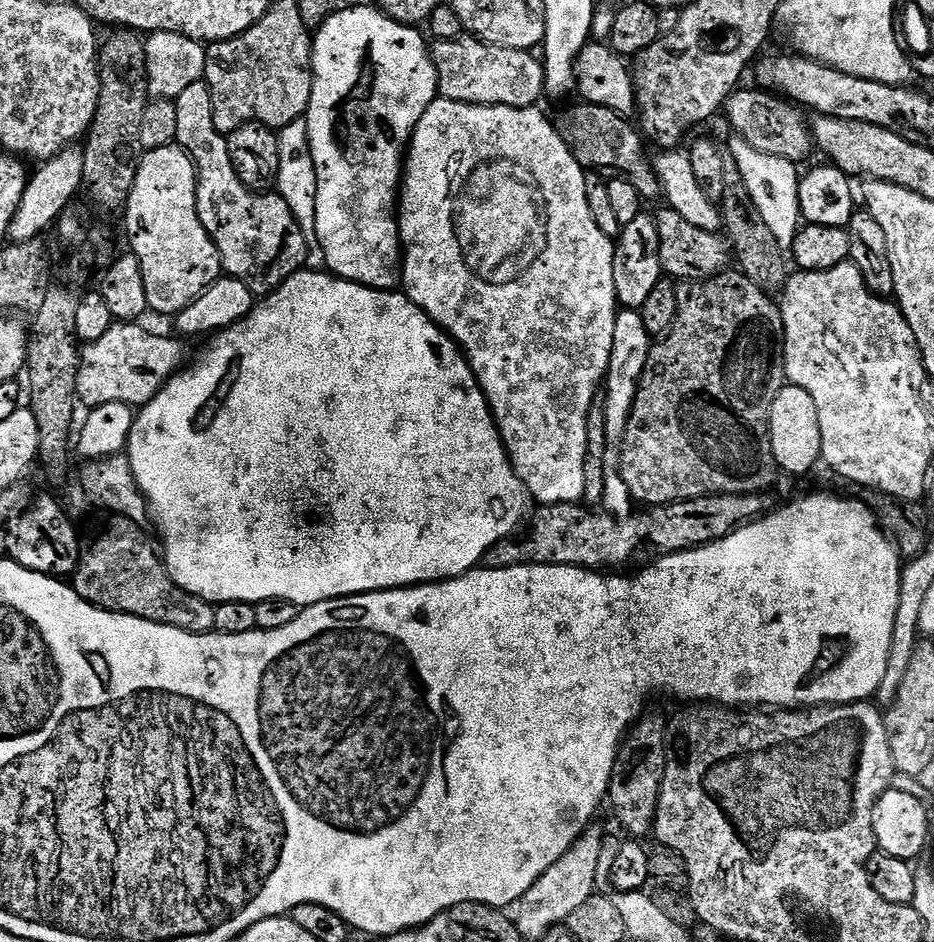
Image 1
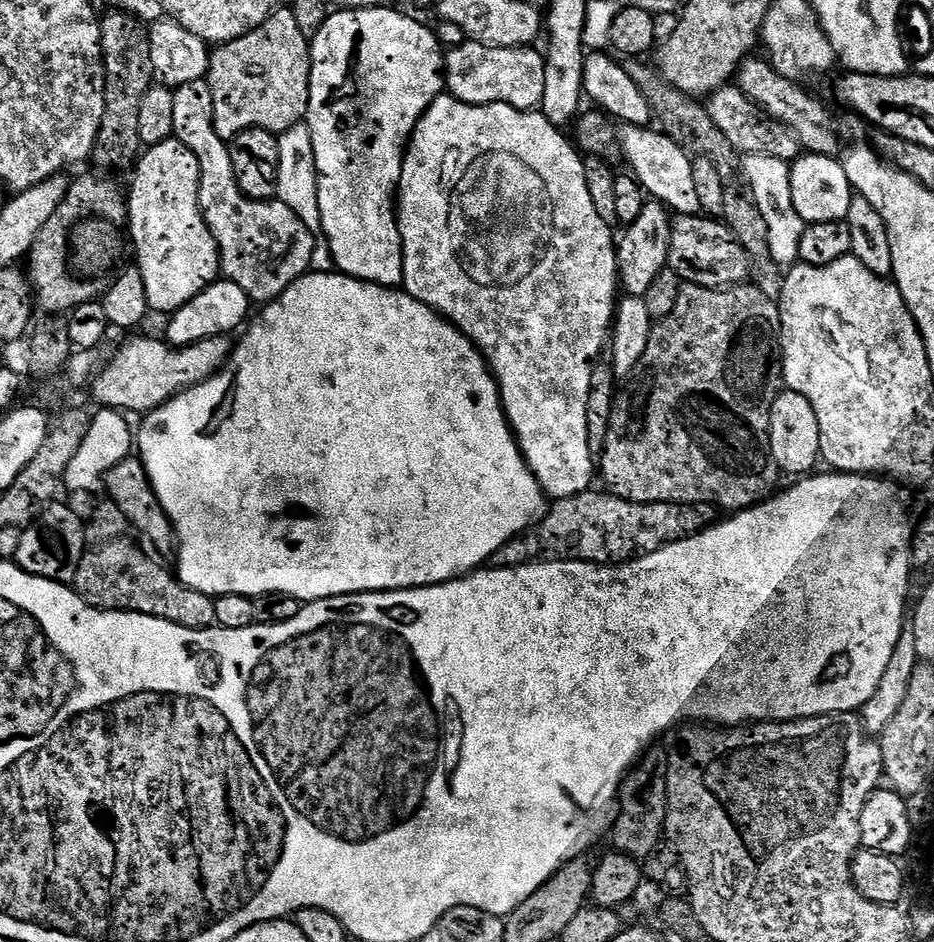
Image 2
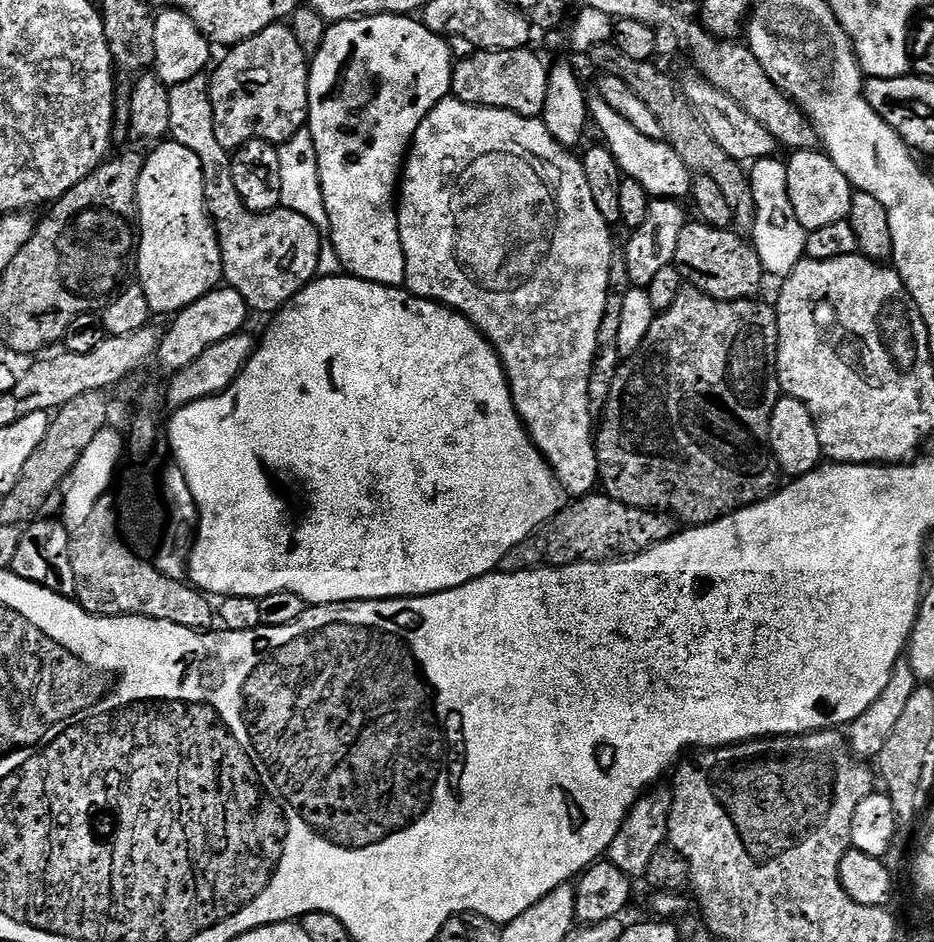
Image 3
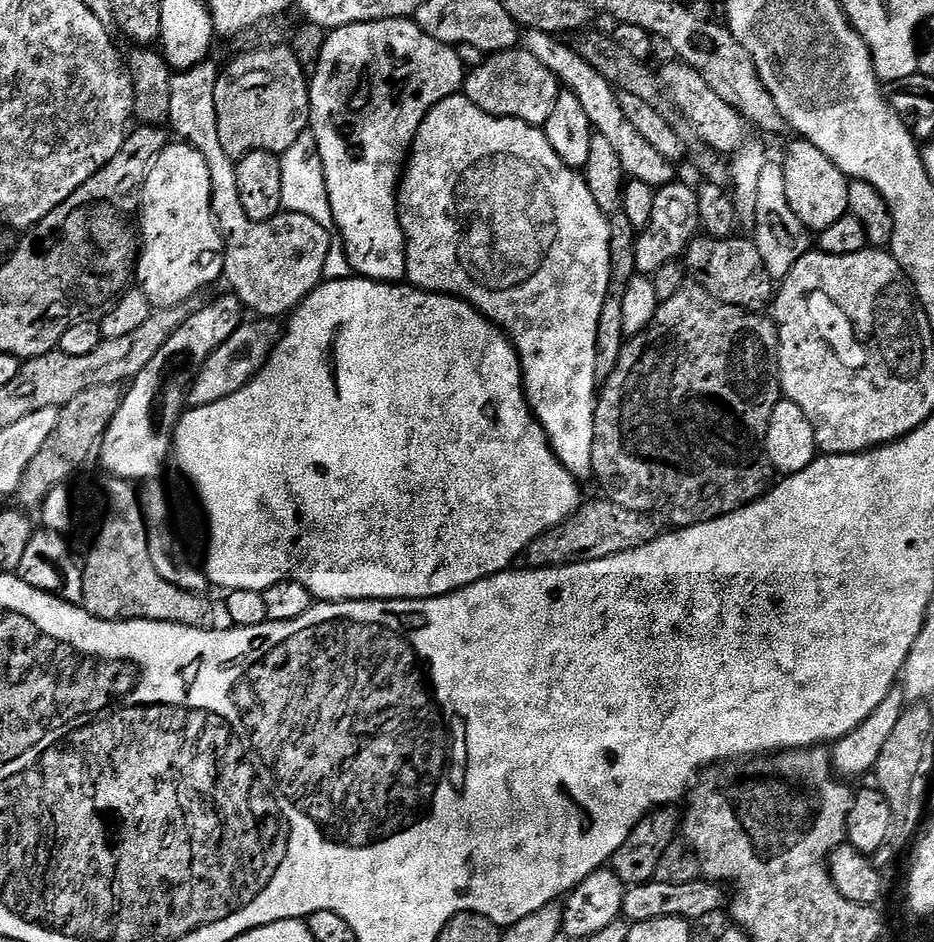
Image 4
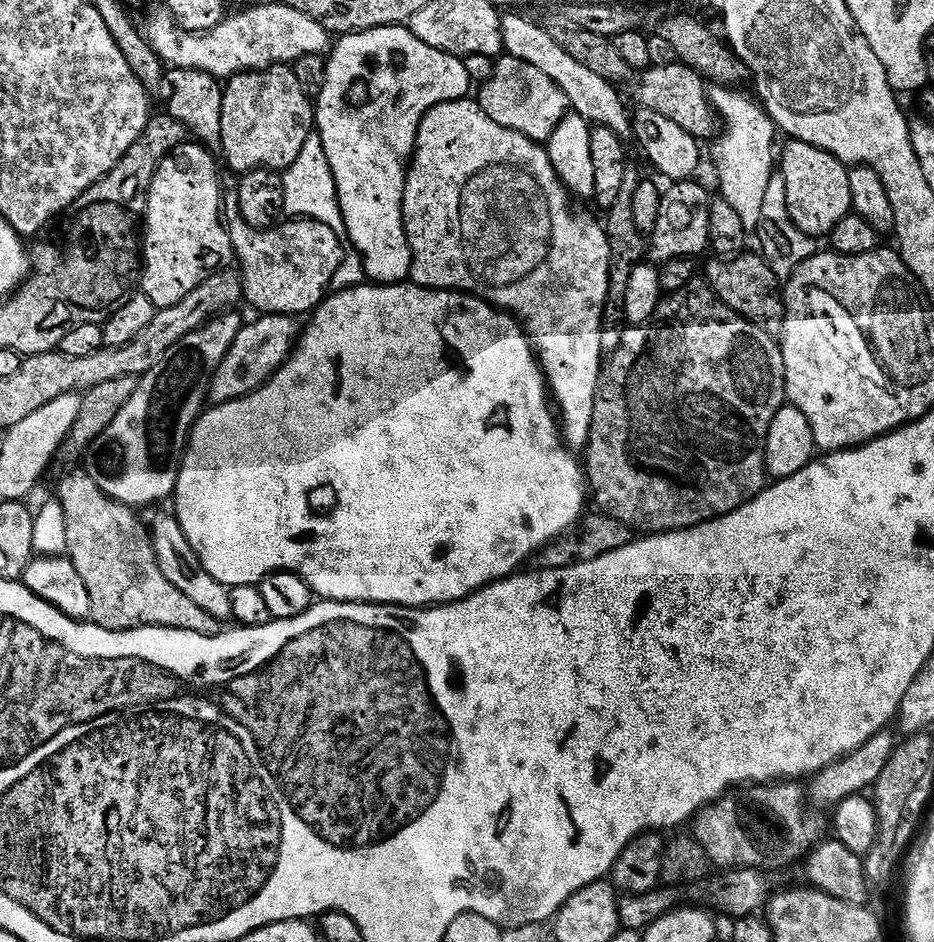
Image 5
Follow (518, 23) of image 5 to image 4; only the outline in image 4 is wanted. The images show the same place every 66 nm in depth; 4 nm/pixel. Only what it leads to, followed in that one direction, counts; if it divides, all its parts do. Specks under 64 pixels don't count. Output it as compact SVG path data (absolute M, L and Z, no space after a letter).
M525 31L522 36L526 51L538 58L538 62L542 62L546 70L555 74L557 81L567 91L574 93L578 102L582 102L582 110L586 110L586 118L590 118L593 129L602 138L609 140L614 150L618 150L625 177L646 182L654 189L673 183L677 179L676 172L672 169L675 168L673 161L662 158L662 154L658 154L658 150L654 150L654 146L650 146L650 142L646 142L646 138L642 138L642 134L638 134L638 130L630 126L626 114L622 114L617 89L613 88L610 82L606 82L606 78L602 78L602 74L598 74L598 70L594 70L590 62L582 59L571 43L563 44L562 41L563 39L545 32Z

